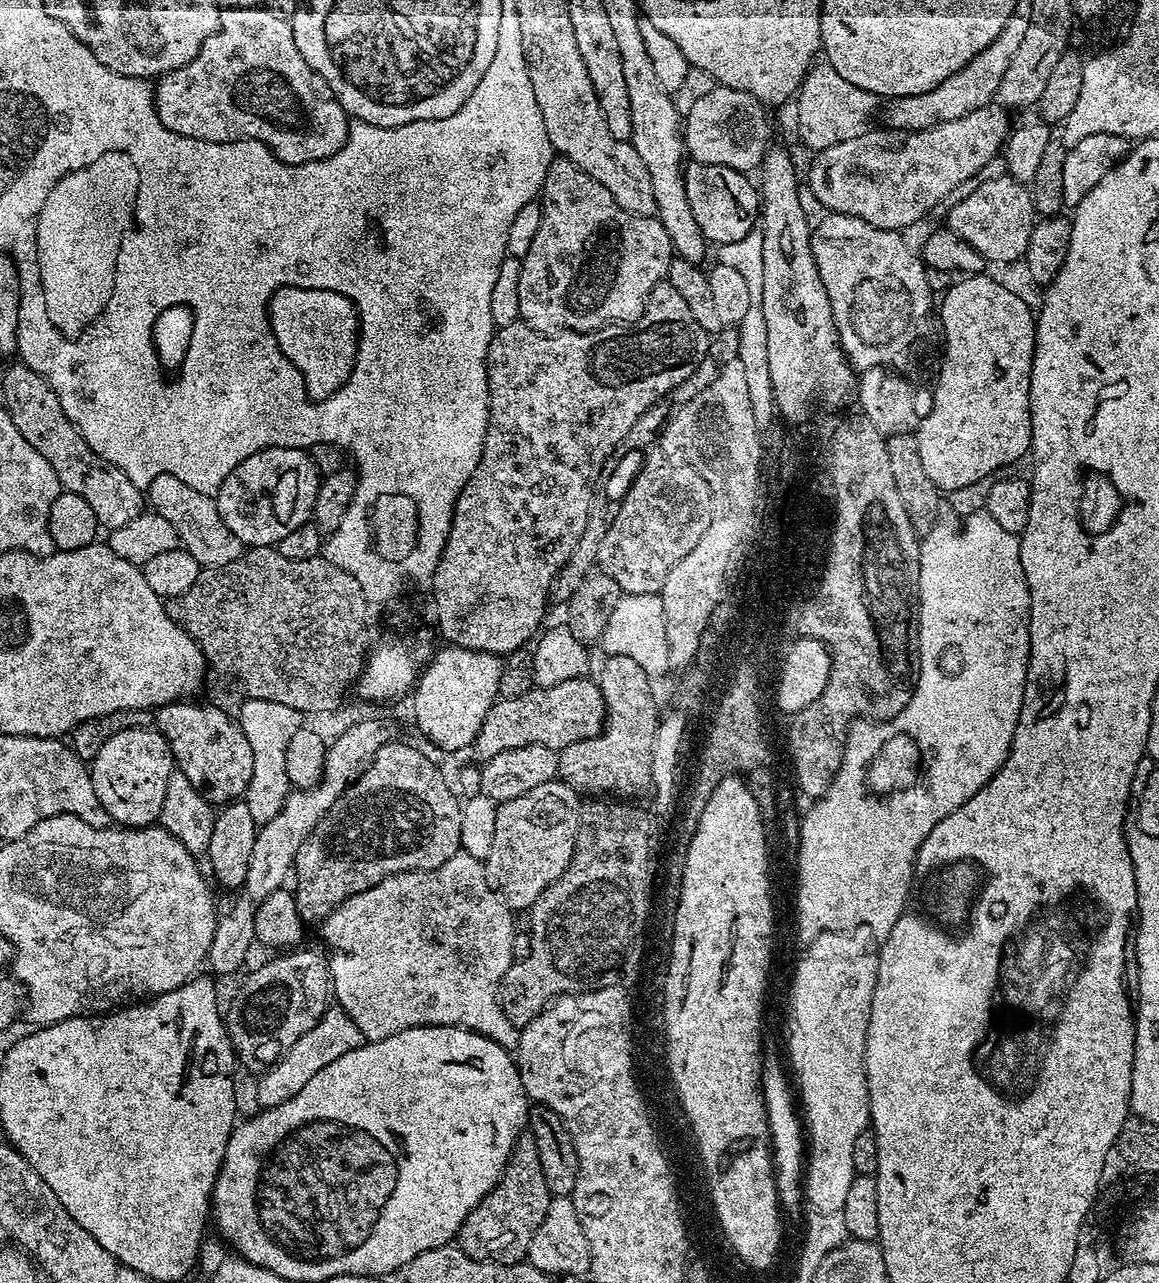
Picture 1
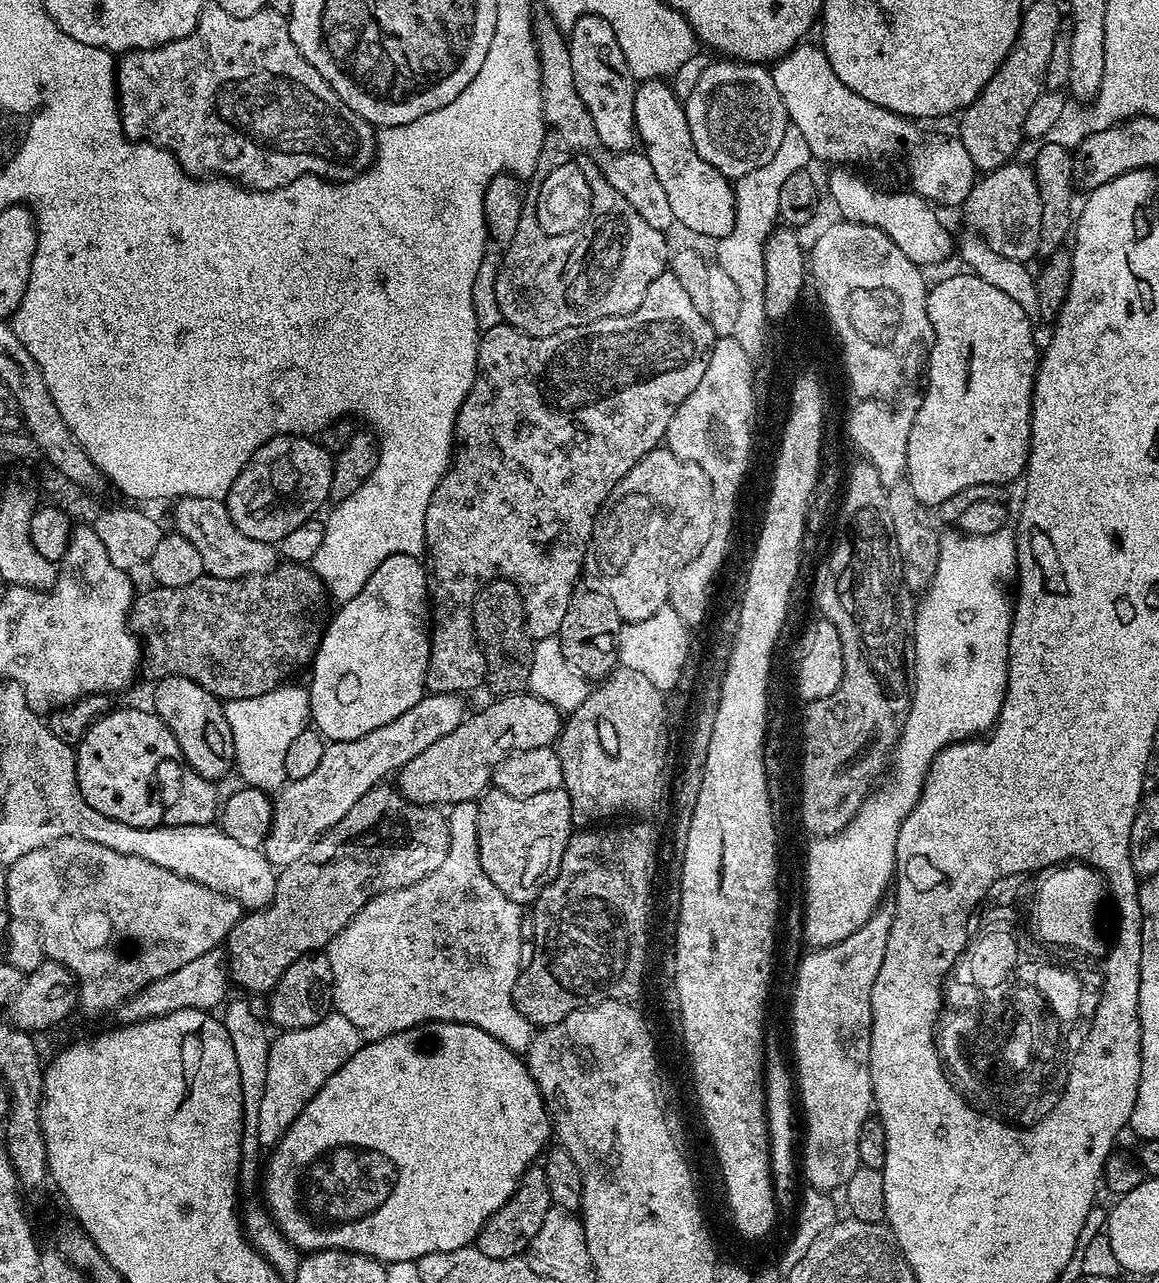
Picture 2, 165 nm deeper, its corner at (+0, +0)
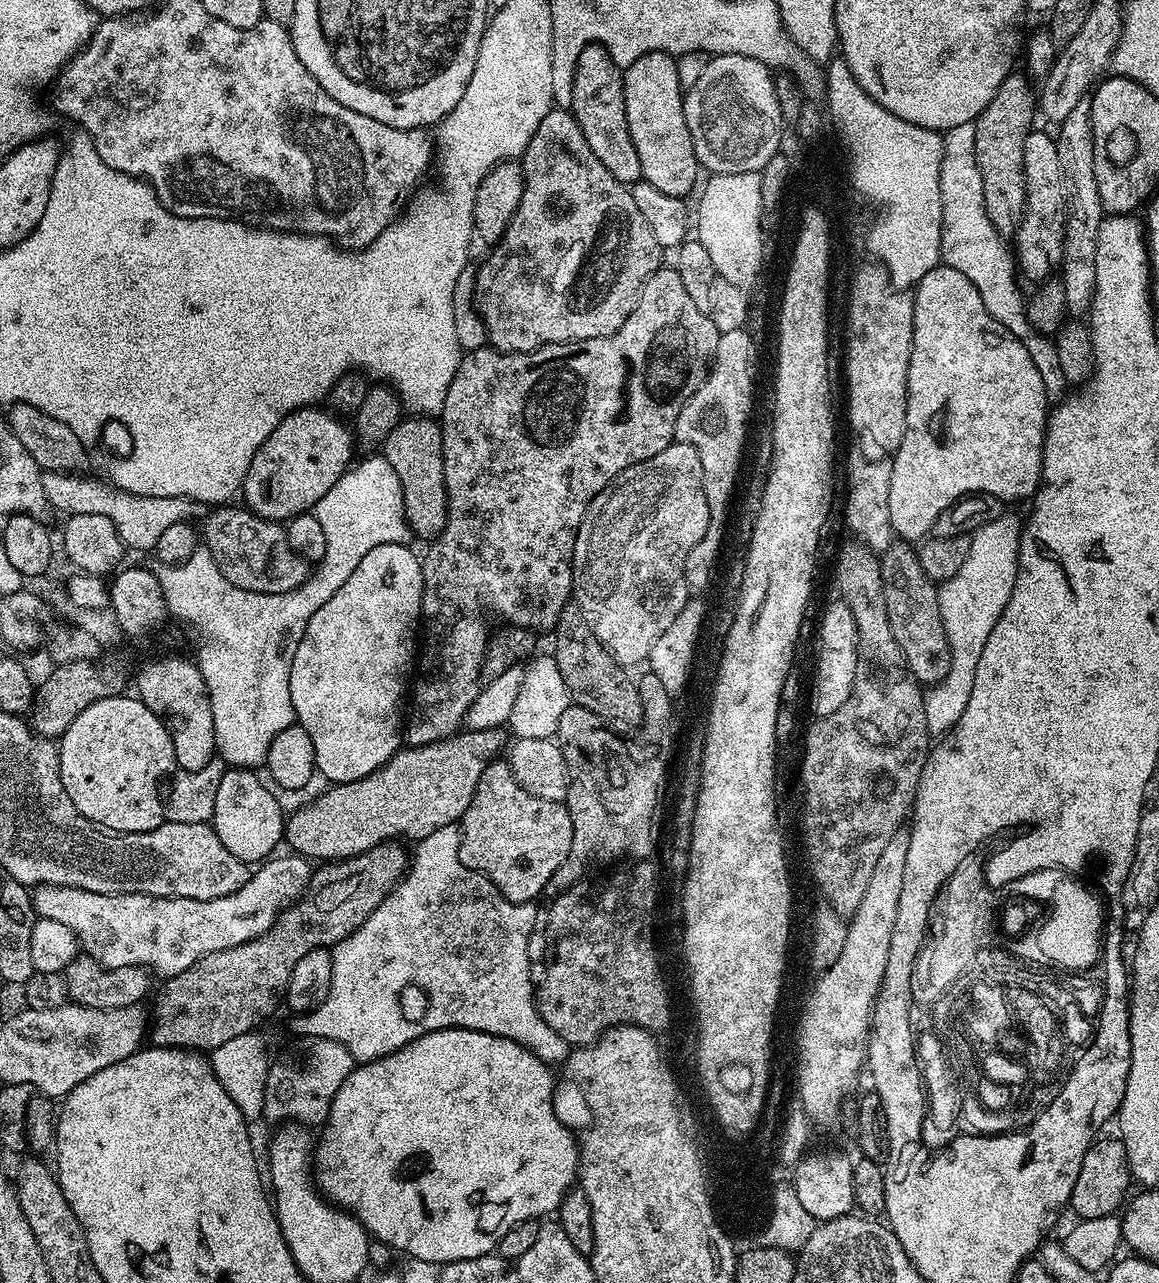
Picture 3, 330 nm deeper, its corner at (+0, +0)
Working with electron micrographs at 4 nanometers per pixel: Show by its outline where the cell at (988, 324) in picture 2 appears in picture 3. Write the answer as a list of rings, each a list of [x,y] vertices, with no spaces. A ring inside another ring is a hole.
[[[943,266],[932,268],[915,284],[912,305],[914,306],[914,334],[908,367],[906,434],[902,434],[902,442],[890,460],[892,473],[890,474],[889,521],[892,524],[893,533],[904,542],[923,541],[932,531],[934,518],[938,518],[942,510],[955,504],[961,496],[981,492],[996,496],[1005,502],[1024,499],[1027,501],[1035,497],[1036,490],[1040,486],[1040,471],[1044,465],[1044,430],[1048,426],[1050,415],[1050,401],[1046,394],[1046,386],[1042,386],[1042,374],[1038,374],[1038,366],[1034,366],[1034,358],[1030,358],[1019,335],[1009,332],[1003,324],[999,324],[992,317],[990,310],[986,310],[982,297],[979,296],[978,290],[974,290],[974,282],[970,282],[970,278],[958,274],[958,270],[953,268]]]

